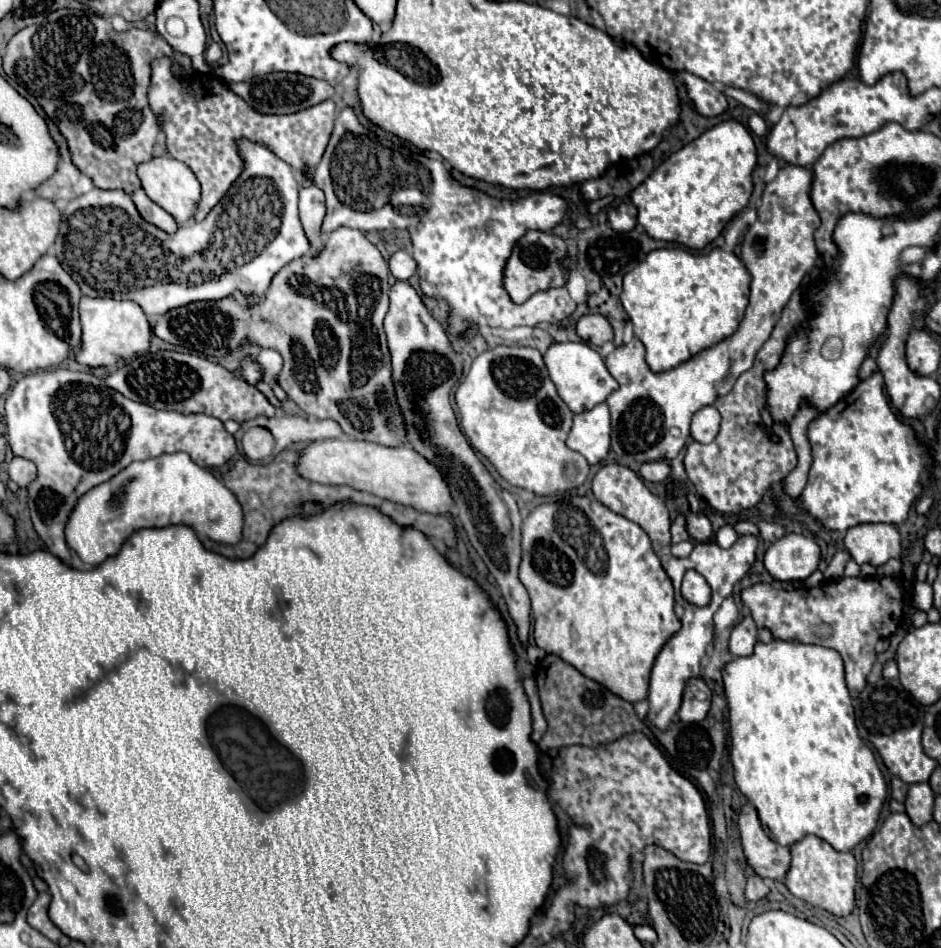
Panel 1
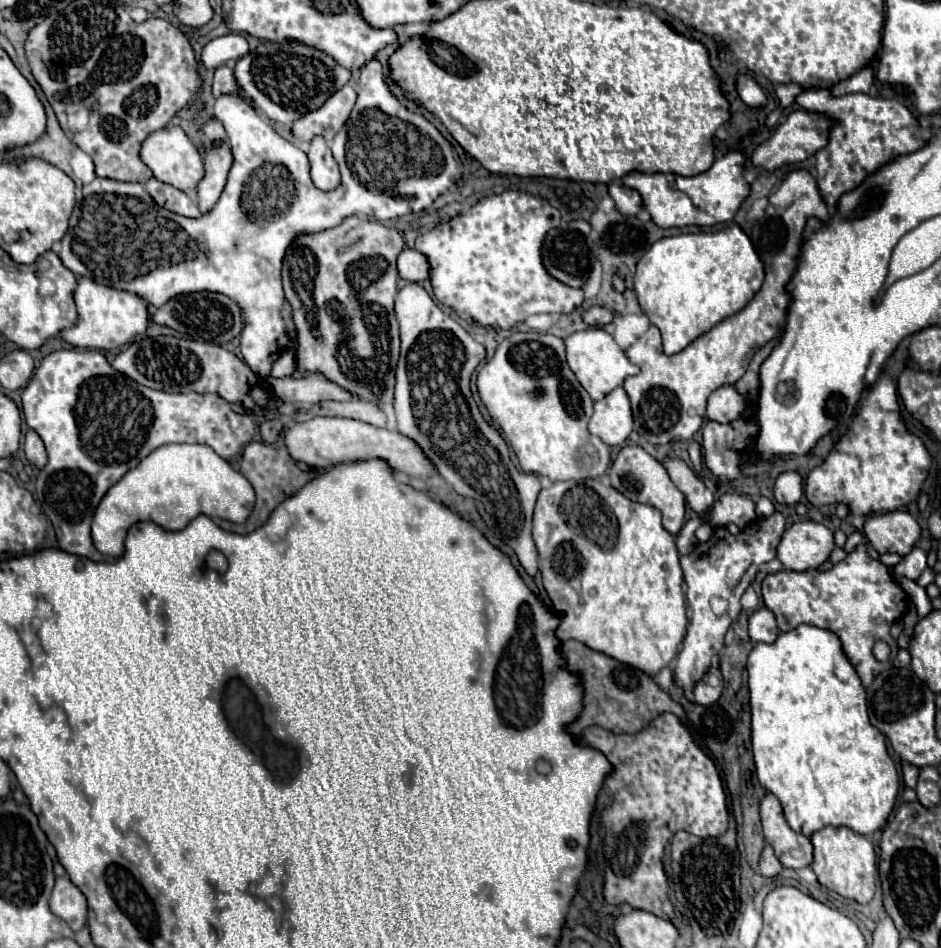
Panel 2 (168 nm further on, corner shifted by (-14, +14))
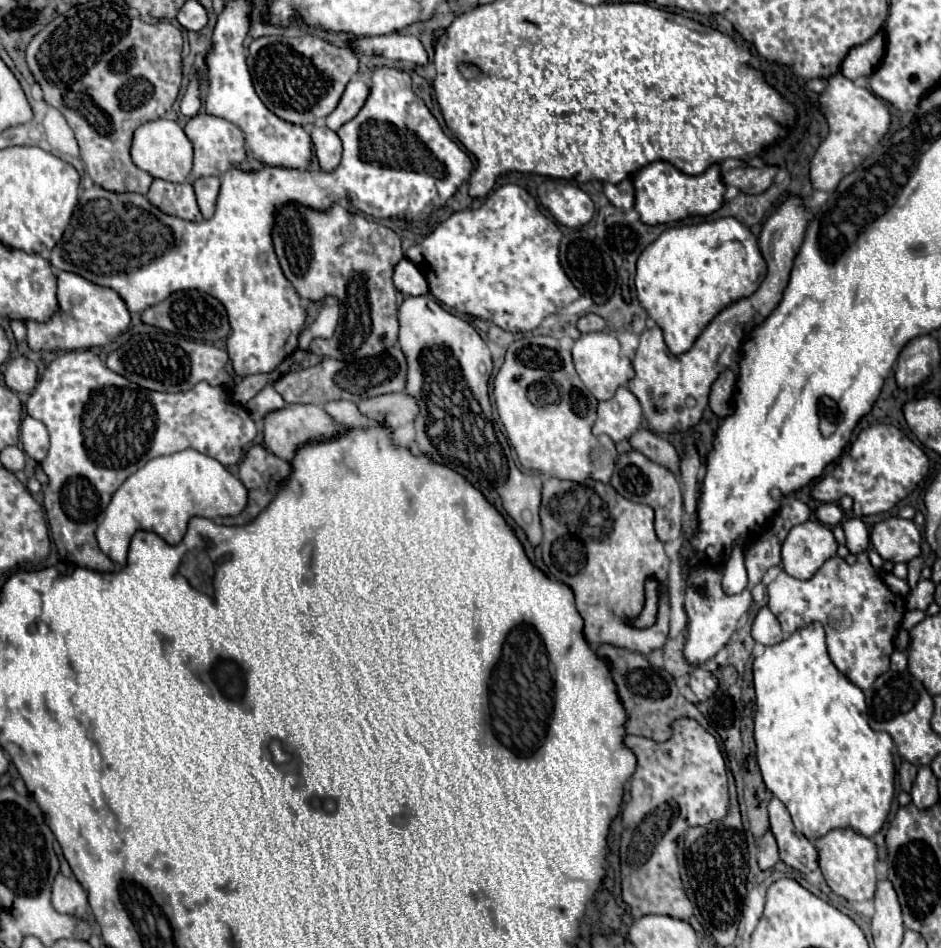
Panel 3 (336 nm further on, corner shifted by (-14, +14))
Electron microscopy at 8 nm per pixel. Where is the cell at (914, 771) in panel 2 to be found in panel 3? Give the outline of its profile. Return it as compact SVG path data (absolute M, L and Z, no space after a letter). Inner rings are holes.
M903 762L901 768L899 768L899 786L901 786L905 792L909 792L915 776L917 776L917 768L915 768L911 762Z

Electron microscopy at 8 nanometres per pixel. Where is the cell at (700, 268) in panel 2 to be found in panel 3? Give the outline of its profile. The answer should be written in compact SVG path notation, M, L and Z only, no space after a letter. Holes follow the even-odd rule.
M735 218L668 227L636 263L636 298L663 330L671 354L687 352L703 328L729 304L751 296L767 274L757 238Z

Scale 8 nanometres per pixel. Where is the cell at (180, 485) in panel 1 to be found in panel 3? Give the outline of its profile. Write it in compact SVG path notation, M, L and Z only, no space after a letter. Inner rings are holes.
M181 450L181 452L167 454L167 456L157 456L157 458L149 460L143 468L139 468L135 474L131 474L121 484L121 488L113 494L109 506L105 508L103 522L97 526L95 534L97 534L99 548L113 562L123 566L127 562L127 548L129 548L131 536L137 530L151 530L151 532L159 534L165 542L177 544L183 540L183 536L187 532L189 518L193 518L193 516L203 516L203 518L237 516L245 510L245 506L247 506L247 488L221 462L217 462L215 458L211 458L207 454L201 454L197 450Z

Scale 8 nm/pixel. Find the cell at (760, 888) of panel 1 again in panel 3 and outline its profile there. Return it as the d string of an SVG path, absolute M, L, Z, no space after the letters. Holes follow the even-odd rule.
M767 832L761 838L761 850L759 850L759 868L761 870L769 870L779 862L779 852L777 852L777 844L771 832Z

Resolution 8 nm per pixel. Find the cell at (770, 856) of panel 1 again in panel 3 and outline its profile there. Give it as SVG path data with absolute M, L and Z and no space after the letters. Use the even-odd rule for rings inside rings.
M771 798L769 802L769 822L779 844L781 860L803 874L813 872L817 868L817 850L803 834L795 830L791 816L779 798Z

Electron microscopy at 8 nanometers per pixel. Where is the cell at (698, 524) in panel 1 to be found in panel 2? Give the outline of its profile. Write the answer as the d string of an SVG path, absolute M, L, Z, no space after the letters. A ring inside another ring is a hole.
M665 456L661 464L667 470L667 474L671 476L673 484L685 494L687 502L691 504L691 508L695 512L703 514L711 508L713 494L707 490L703 480L693 472L693 468L689 468L683 460L673 458L673 456Z

